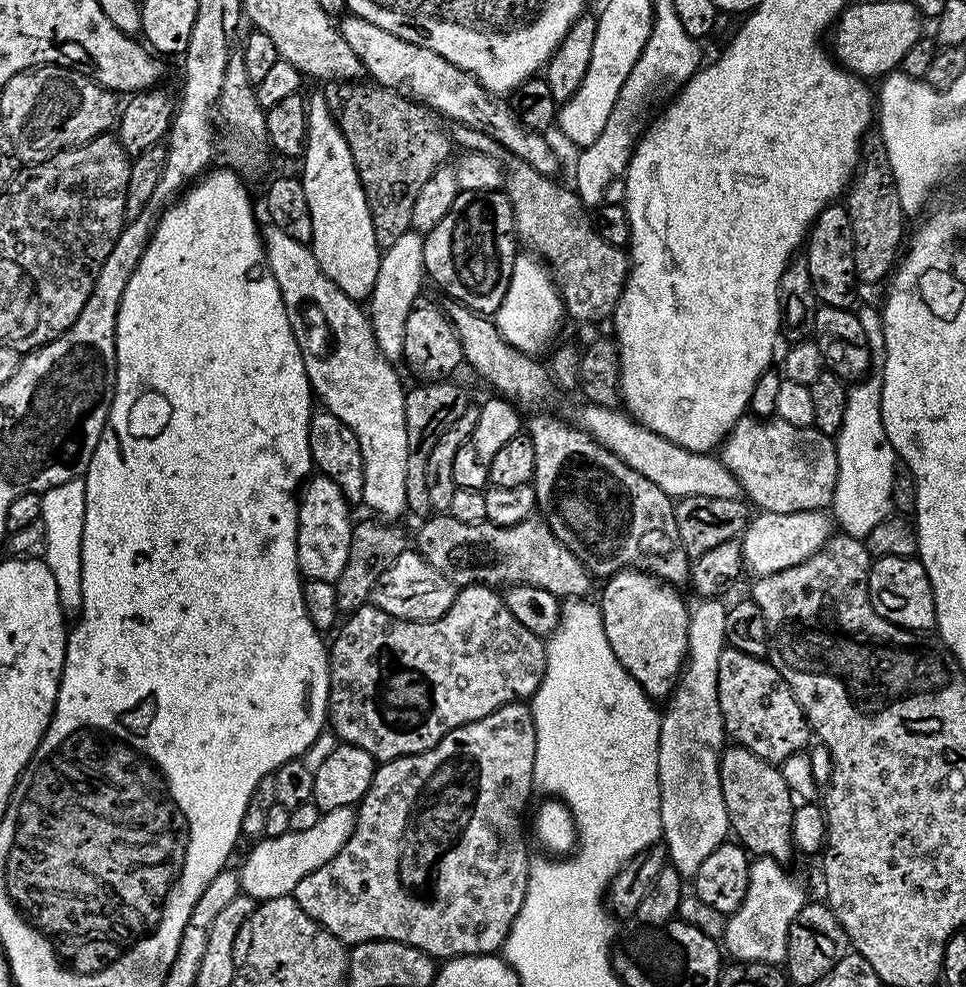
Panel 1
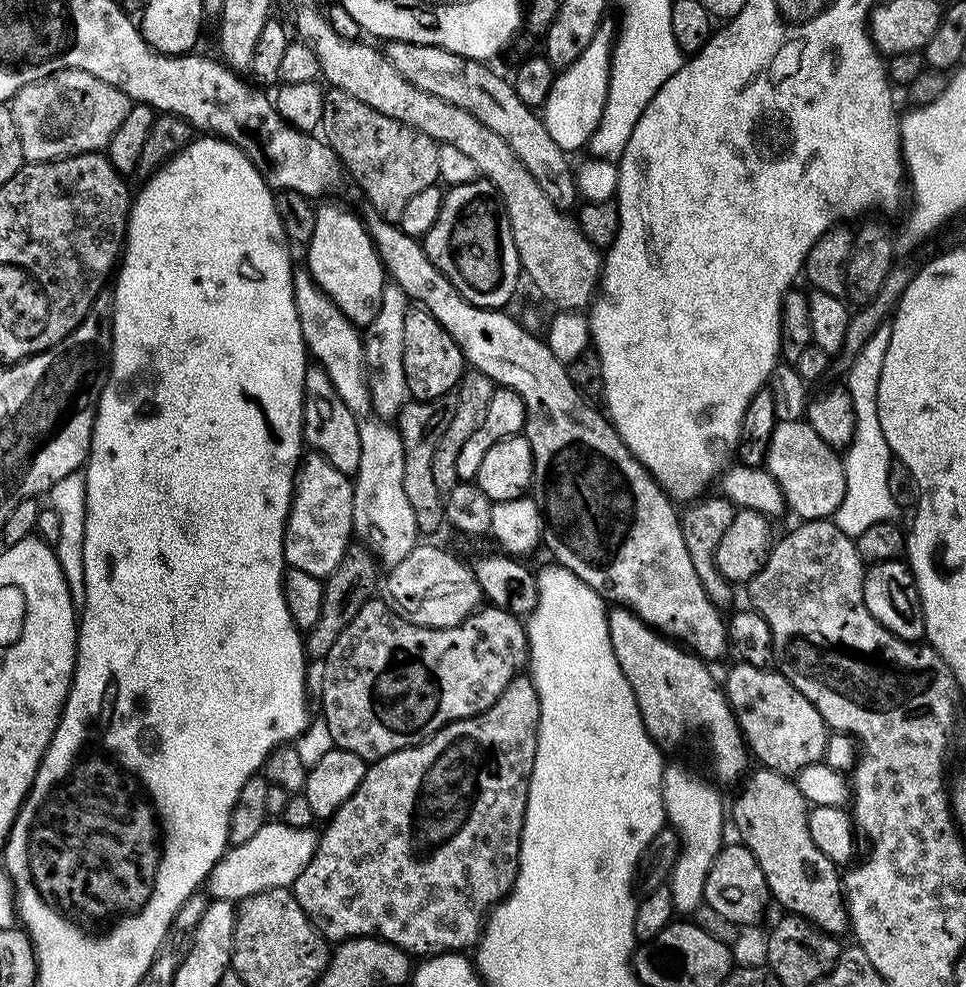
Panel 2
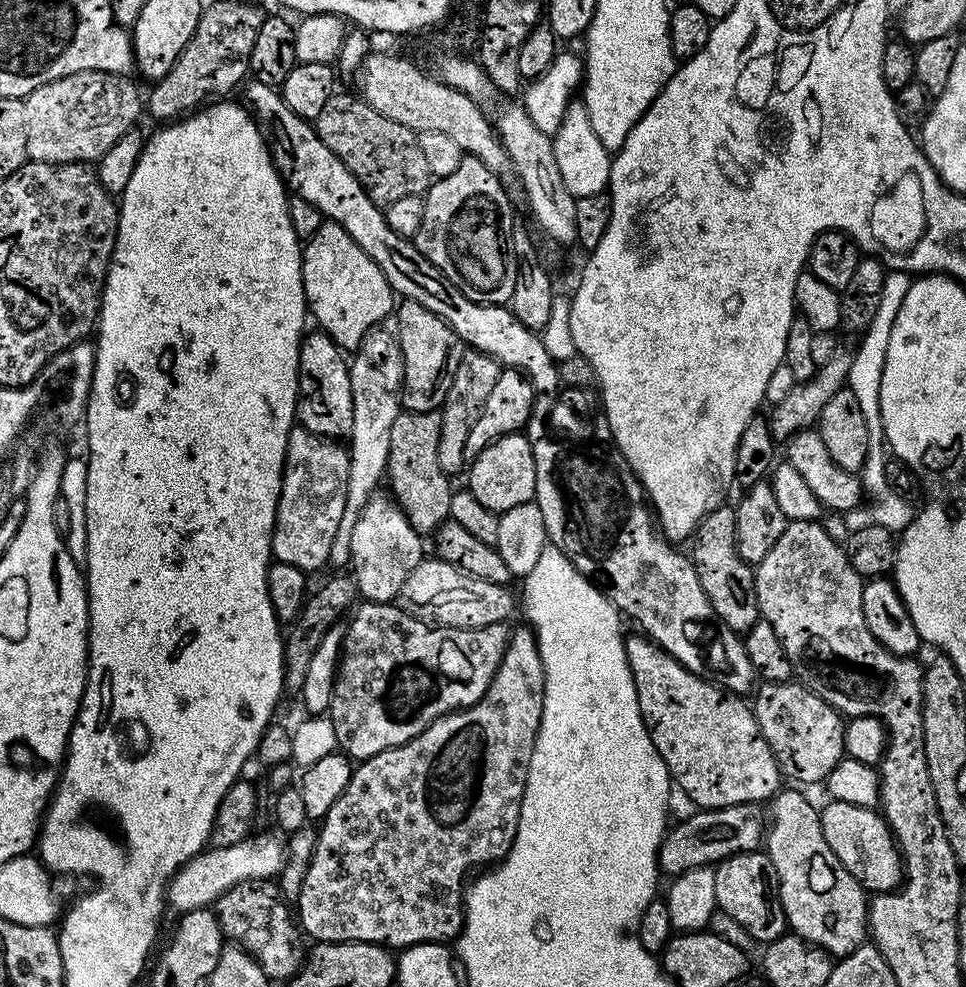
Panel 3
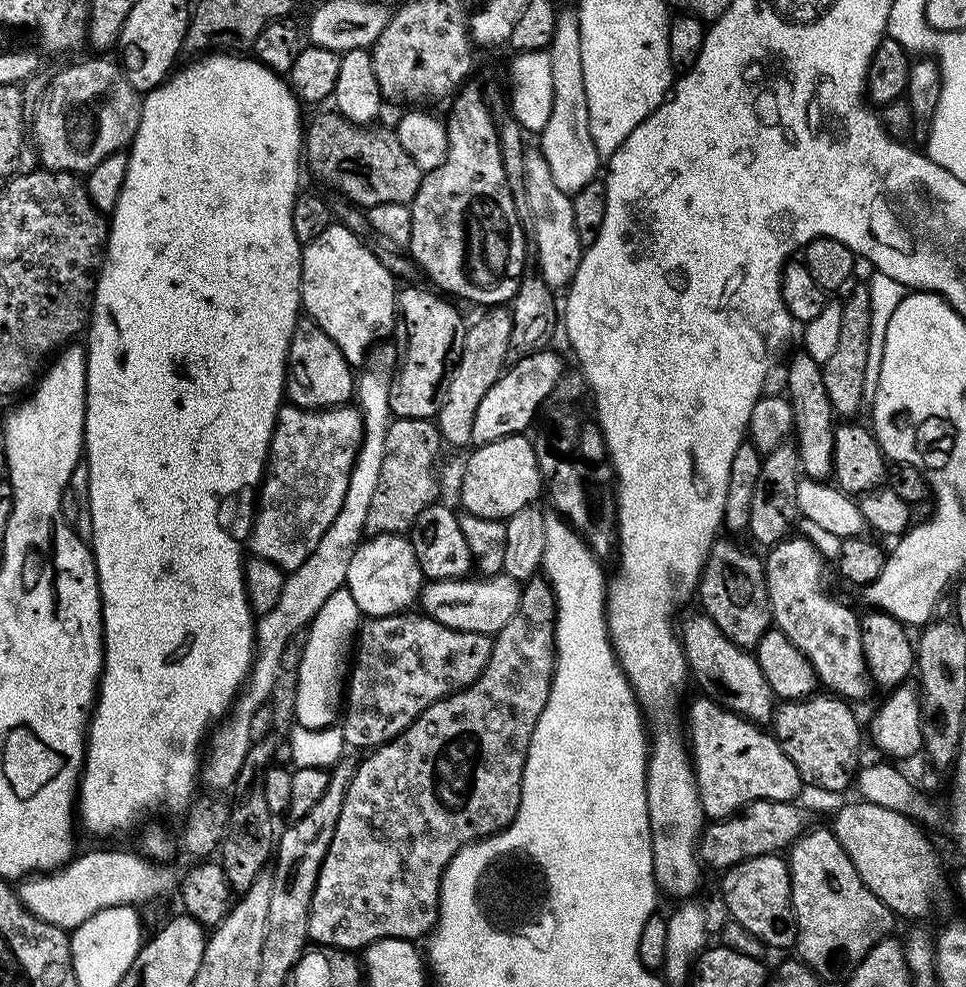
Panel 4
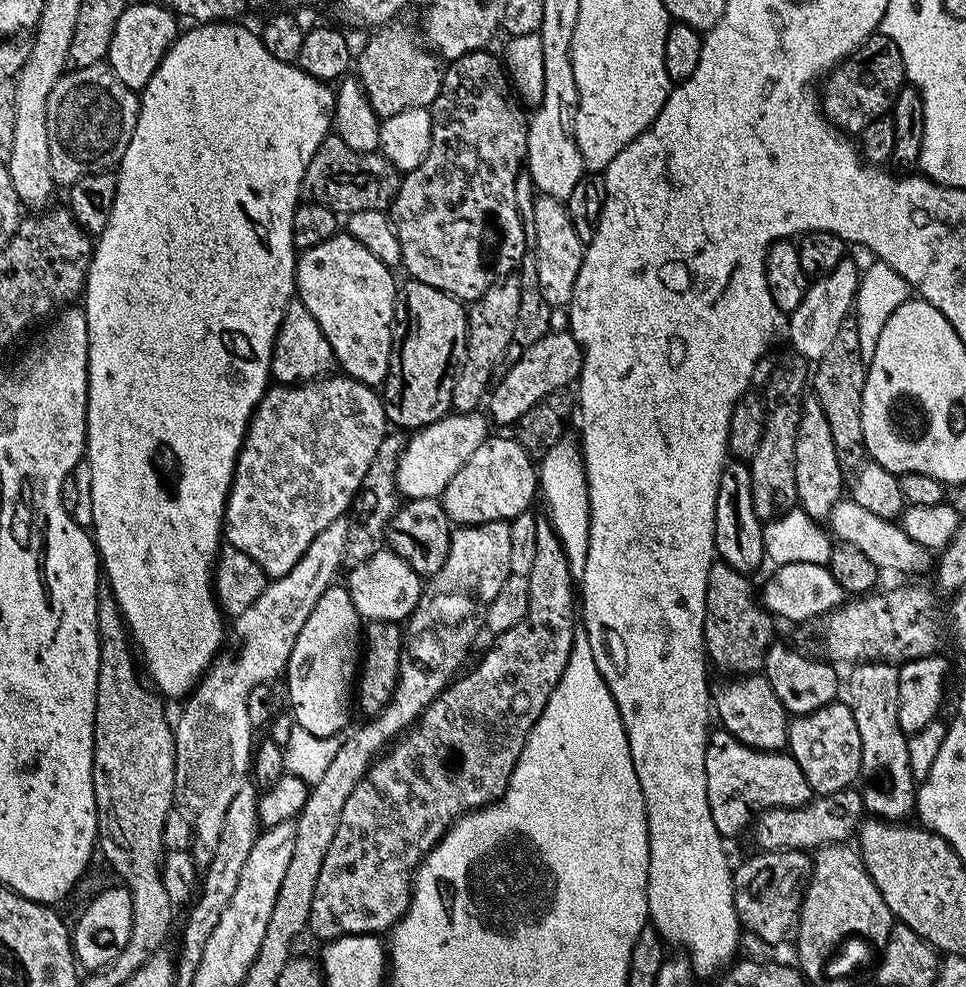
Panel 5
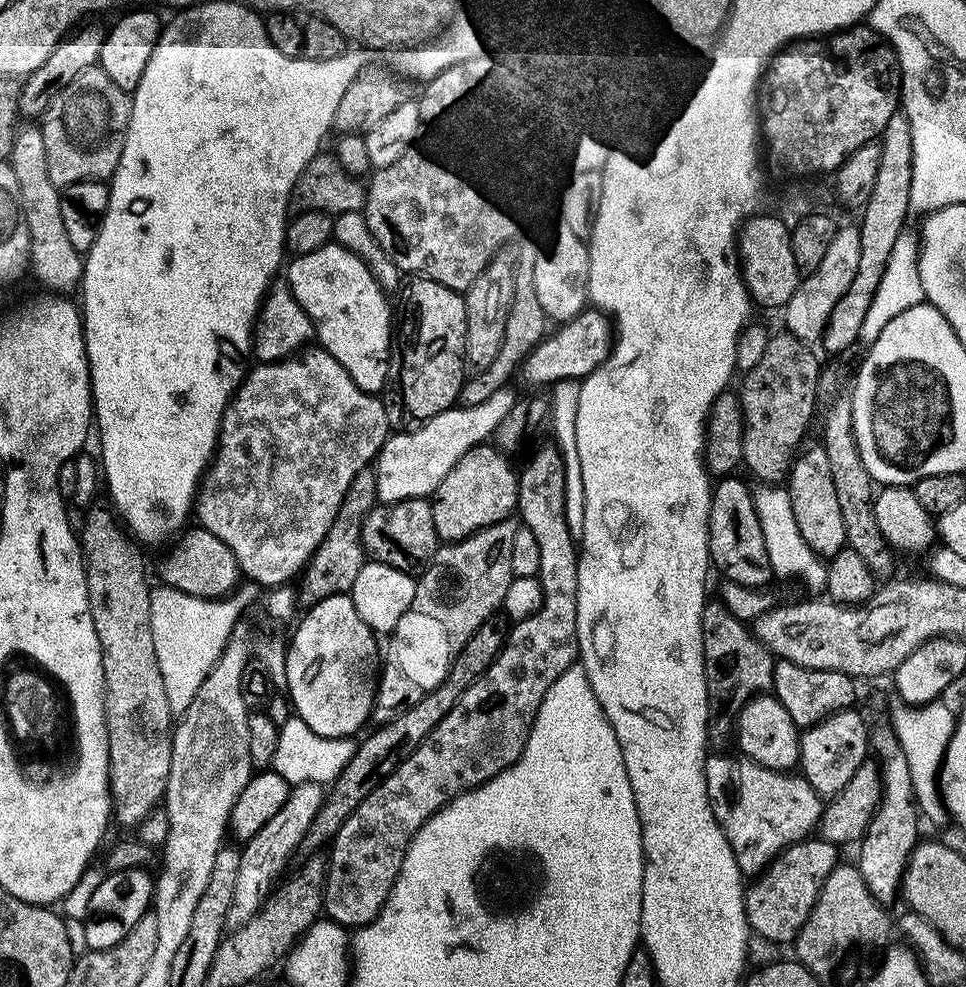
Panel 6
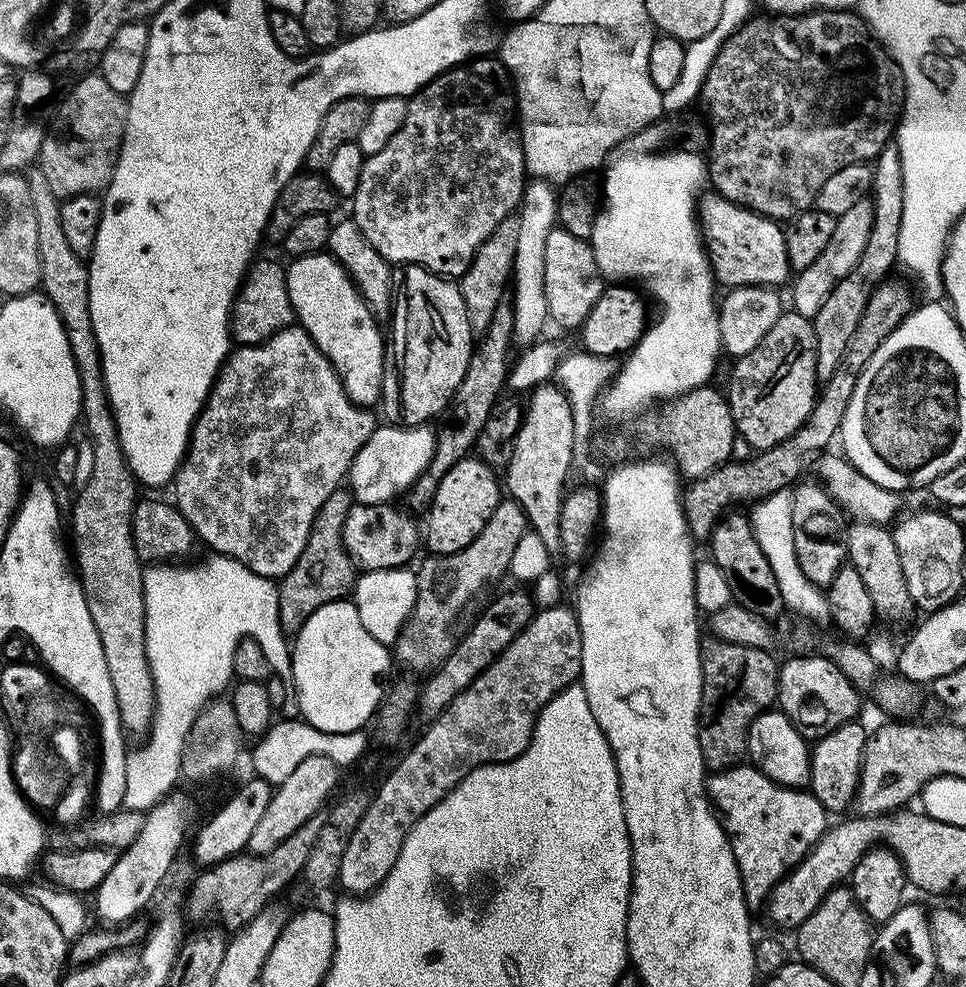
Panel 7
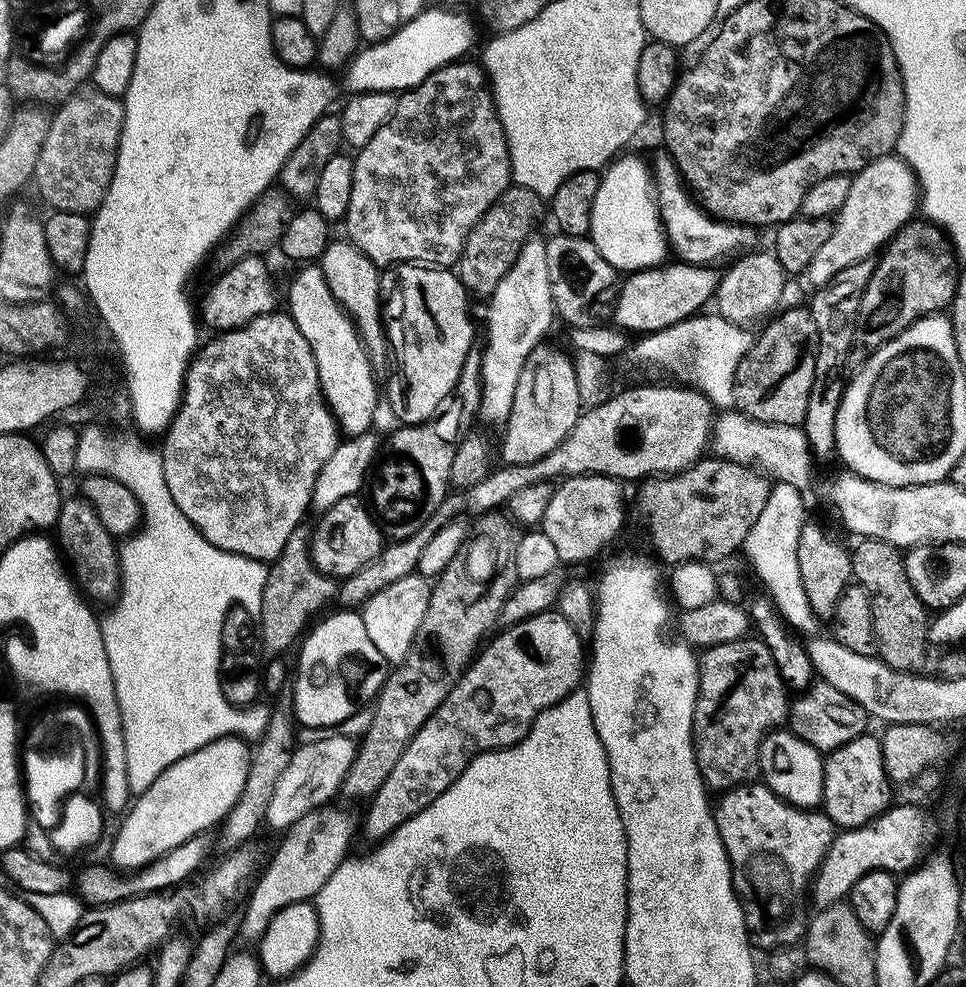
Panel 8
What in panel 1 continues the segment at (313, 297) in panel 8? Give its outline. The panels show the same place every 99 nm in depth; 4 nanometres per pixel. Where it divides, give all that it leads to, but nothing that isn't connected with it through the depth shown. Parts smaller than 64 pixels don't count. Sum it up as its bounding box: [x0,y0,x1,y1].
[302,94,382,302]

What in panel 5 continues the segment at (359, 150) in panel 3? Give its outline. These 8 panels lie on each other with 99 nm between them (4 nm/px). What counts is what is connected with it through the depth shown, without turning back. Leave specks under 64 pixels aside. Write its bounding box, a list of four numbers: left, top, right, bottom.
[300,134,402,214]

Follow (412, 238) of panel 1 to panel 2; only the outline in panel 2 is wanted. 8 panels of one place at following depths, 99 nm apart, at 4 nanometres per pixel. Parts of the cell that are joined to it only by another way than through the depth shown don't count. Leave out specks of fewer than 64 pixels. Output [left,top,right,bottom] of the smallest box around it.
[364,283,410,422]

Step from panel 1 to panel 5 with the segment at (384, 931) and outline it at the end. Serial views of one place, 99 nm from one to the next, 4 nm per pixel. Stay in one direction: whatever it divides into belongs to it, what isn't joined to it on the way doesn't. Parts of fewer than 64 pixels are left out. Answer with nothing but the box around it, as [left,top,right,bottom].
[308,518,578,942]

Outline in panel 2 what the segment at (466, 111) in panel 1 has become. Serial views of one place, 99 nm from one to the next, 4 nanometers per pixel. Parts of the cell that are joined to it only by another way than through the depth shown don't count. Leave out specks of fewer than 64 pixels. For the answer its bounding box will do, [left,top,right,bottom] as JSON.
[382,40,577,210]

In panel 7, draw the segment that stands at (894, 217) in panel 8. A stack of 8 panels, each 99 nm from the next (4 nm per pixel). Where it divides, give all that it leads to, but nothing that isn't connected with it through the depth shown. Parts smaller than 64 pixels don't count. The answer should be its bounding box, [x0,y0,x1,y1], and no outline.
[792,199,873,319]

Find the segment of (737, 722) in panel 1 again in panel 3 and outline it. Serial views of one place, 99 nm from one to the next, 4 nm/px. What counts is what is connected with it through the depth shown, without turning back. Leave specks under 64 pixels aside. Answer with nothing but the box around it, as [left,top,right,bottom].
[750,682,846,785]

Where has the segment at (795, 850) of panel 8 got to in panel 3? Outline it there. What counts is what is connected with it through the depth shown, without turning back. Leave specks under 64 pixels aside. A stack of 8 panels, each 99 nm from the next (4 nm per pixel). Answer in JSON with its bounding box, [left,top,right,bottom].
[624,635,782,810]

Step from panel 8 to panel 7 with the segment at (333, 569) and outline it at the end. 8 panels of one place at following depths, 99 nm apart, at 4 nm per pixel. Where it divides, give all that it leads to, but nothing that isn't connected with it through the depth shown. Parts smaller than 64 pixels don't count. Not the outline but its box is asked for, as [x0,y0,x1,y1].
[342,503,422,572]

